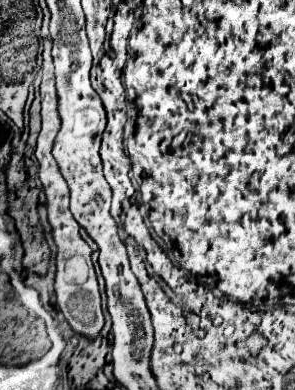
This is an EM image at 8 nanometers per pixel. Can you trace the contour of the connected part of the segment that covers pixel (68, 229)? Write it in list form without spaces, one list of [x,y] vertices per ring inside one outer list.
[[[49,50],[43,52],[43,82],[41,82],[41,116],[43,116],[43,128],[39,132],[37,140],[37,150],[35,156],[39,160],[39,178],[43,182],[43,192],[47,194],[47,212],[49,212],[49,222],[53,226],[53,238],[59,248],[57,252],[57,276],[55,276],[55,292],[57,292],[57,306],[61,308],[63,316],[67,318],[69,326],[85,336],[85,338],[97,338],[99,332],[105,326],[105,318],[101,312],[101,294],[97,286],[97,278],[93,276],[93,262],[91,262],[91,248],[89,244],[81,238],[79,230],[81,226],[69,212],[69,188],[67,182],[61,178],[61,172],[57,170],[57,162],[51,154],[55,134],[61,126],[59,114],[57,114],[57,92],[55,92],[55,76],[53,76],[53,62]]]

